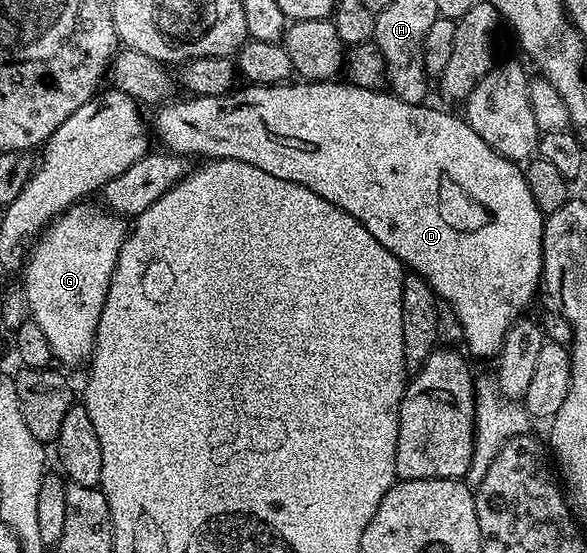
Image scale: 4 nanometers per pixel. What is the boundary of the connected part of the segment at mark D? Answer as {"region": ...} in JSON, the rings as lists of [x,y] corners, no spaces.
{"region":[[[292,80],[280,83],[279,86],[261,86],[259,84],[248,84],[241,88],[233,88],[226,94],[210,95],[197,94],[195,96],[184,96],[181,102],[172,102],[168,100],[159,107],[160,110],[156,114],[156,134],[160,137],[160,142],[165,151],[178,154],[181,156],[193,156],[192,154],[201,154],[204,160],[219,160],[222,158],[229,158],[230,160],[238,160],[246,164],[254,164],[254,168],[262,168],[262,172],[270,172],[270,176],[278,176],[278,180],[290,180],[294,184],[302,184],[306,188],[310,188],[310,192],[318,192],[318,196],[322,196],[322,200],[330,200],[330,204],[334,204],[338,208],[342,208],[350,216],[354,216],[354,220],[358,220],[358,224],[362,224],[366,228],[366,232],[370,232],[370,236],[374,236],[374,240],[378,240],[378,244],[384,247],[395,256],[398,261],[403,262],[405,267],[411,273],[420,274],[430,284],[430,288],[435,292],[437,299],[441,303],[446,304],[450,309],[456,313],[456,318],[460,321],[460,330],[464,333],[464,342],[468,345],[467,353],[473,354],[476,358],[488,358],[499,355],[500,345],[504,343],[504,337],[512,323],[517,321],[525,313],[524,310],[532,302],[532,297],[536,294],[536,289],[539,291],[542,286],[542,267],[544,264],[544,219],[545,215],[538,208],[538,204],[534,204],[534,196],[530,196],[530,184],[528,183],[528,175],[517,163],[513,162],[511,158],[502,156],[498,152],[494,152],[494,148],[490,148],[490,144],[486,144],[486,140],[482,140],[482,136],[478,136],[478,132],[474,132],[474,128],[470,128],[470,124],[463,117],[457,116],[455,118],[452,114],[447,114],[444,110],[431,110],[428,104],[421,104],[419,106],[411,106],[408,102],[398,100],[395,94],[385,92],[383,89],[371,90],[370,88],[358,88],[352,85],[347,80],[329,80],[327,82],[309,82],[307,80]]]}

